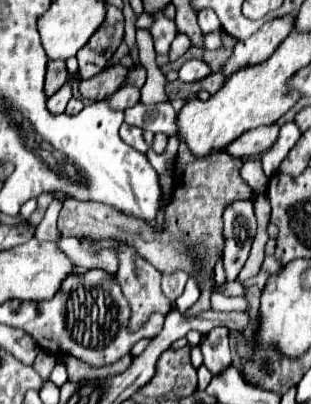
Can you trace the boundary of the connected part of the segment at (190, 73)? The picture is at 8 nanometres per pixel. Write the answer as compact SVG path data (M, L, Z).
M188 60L188 62L184 62L184 66L180 68L178 74L180 74L182 82L198 82L210 74L210 66L202 60Z

